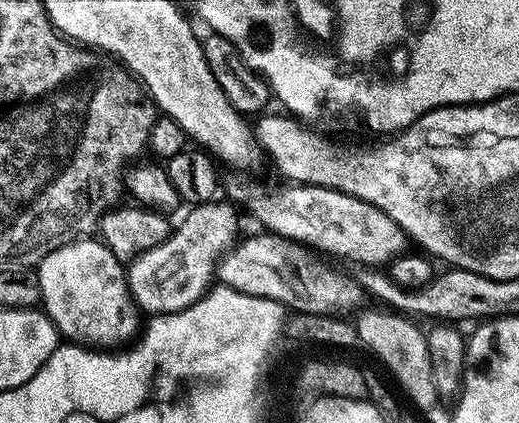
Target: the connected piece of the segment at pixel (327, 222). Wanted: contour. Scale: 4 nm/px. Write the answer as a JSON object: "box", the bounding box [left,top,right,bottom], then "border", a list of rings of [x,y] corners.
{"box":[223,171,407,267],"border":[[[229,171],[223,177],[223,193],[234,206],[246,209],[261,224],[262,230],[276,233],[298,246],[310,245],[321,253],[359,261],[360,266],[385,267],[406,252],[407,238],[396,223],[379,207],[318,185],[296,183],[268,185],[245,171]]]}

